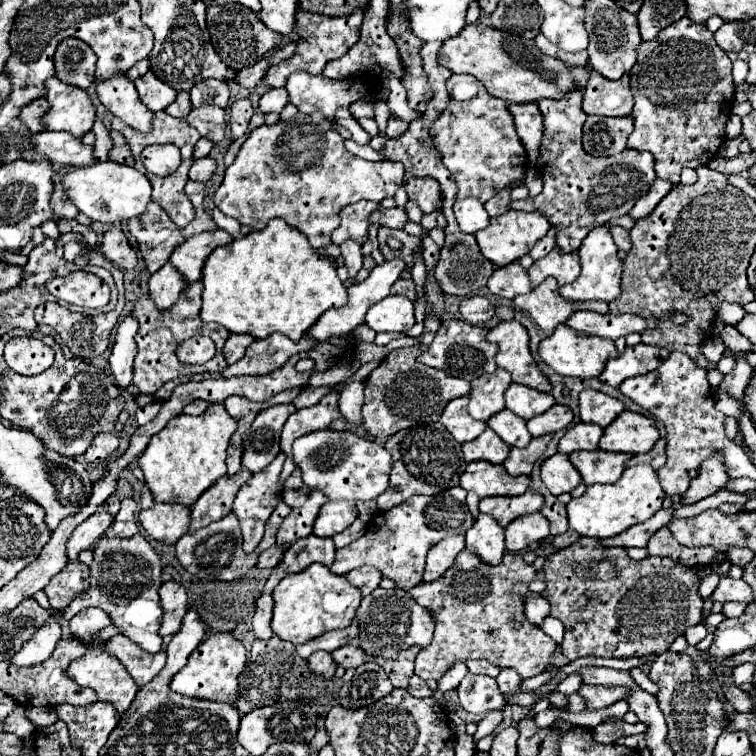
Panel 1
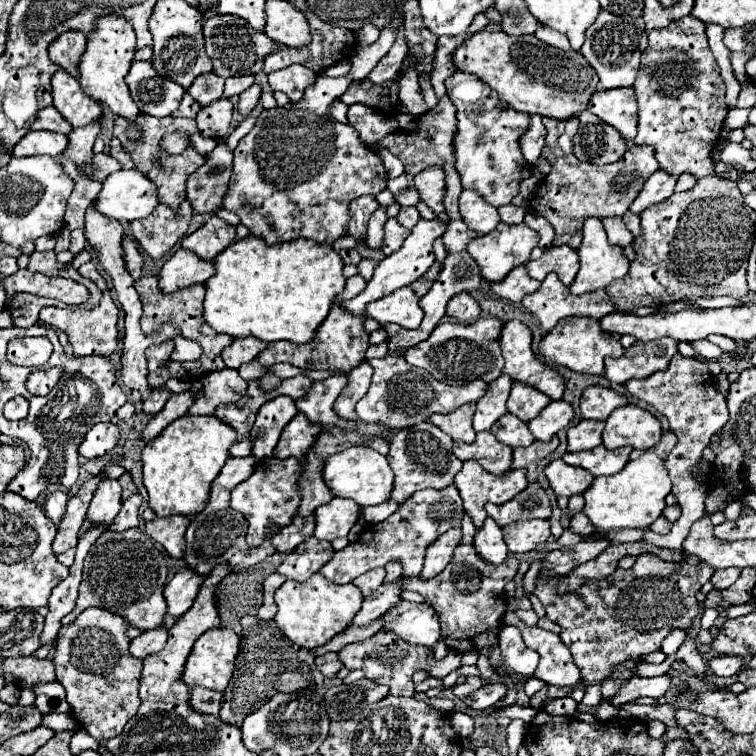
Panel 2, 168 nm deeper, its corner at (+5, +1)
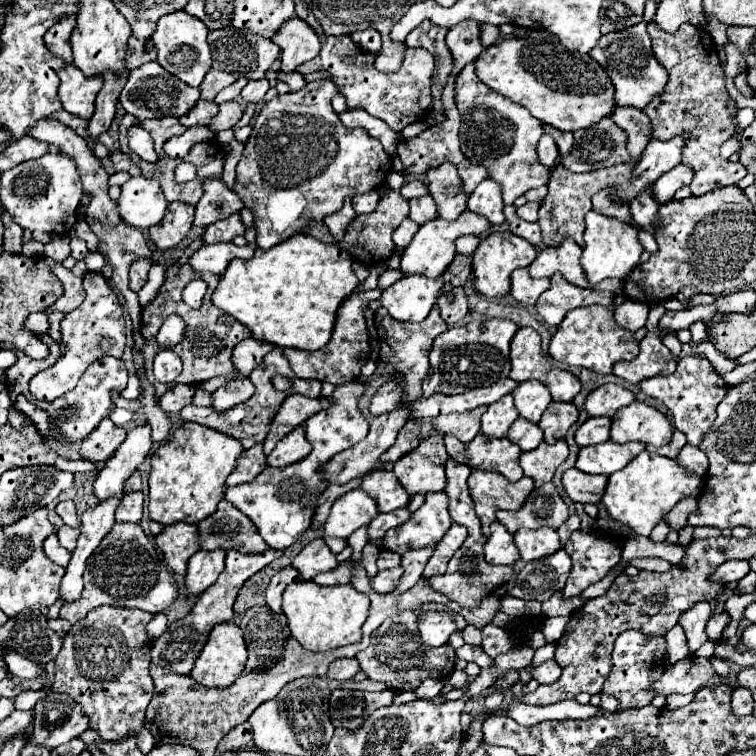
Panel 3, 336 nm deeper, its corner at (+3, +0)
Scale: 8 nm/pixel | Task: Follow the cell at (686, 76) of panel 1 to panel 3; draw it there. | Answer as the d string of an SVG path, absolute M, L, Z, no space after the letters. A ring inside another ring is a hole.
M649 22L647 32L653 42L655 58L669 72L665 92L645 108L645 114L653 124L653 138L669 140L677 134L691 132L683 148L683 162L691 164L695 170L695 178L689 186L695 196L737 184L747 174L745 167L739 162L730 163L721 158L721 144L733 134L735 122L727 110L729 94L725 90L723 66L719 62L715 42L703 28L695 28L691 24L683 24L677 32L667 34L657 28L655 22Z

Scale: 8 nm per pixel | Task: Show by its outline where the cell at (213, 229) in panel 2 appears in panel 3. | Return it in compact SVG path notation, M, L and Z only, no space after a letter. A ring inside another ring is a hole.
M235 212L229 218L219 220L219 222L211 224L211 226L207 226L205 234L203 234L203 240L205 240L205 244L231 242L235 236L243 236L243 234L245 234L245 226L241 222L239 212Z

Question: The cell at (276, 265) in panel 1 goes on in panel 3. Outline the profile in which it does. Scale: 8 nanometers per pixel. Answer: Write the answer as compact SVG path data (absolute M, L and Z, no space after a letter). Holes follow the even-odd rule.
M295 234L269 250L257 248L251 260L233 260L213 292L213 304L245 324L257 340L315 352L331 340L341 302L359 286L351 264L353 258L339 246Z

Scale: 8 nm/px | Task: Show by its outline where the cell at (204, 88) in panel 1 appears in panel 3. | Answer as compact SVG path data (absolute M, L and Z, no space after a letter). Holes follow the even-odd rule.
M209 70L203 84L199 86L201 88L201 98L203 100L213 100L217 96L219 90L227 88L229 84L233 84L237 78L233 74L227 74L227 72L221 72L221 70Z

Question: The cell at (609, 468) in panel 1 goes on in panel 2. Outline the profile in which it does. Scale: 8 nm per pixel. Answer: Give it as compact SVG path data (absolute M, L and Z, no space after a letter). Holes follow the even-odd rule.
M599 445L599 447L591 449L591 451L565 453L563 461L573 465L573 467L587 469L593 477L615 475L625 467L625 463L629 461L631 451L633 451L631 447L621 447L621 449L615 449L615 451L609 451L603 445Z

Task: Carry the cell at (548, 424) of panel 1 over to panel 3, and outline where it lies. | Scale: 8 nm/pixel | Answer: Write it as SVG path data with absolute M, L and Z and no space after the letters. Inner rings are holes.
M551 402L539 422L541 430L545 432L545 442L555 444L565 438L567 430L577 422L579 410L573 402Z

